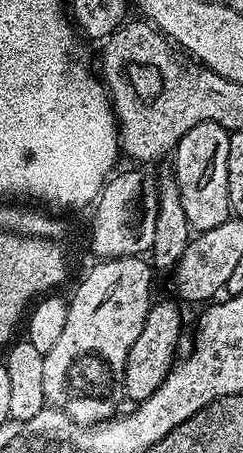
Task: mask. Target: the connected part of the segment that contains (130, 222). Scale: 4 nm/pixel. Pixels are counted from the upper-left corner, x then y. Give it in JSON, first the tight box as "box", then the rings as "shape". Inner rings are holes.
{"box":[90,168,158,260],"shape":[[[130,168],[123,174],[115,173],[102,188],[93,203],[94,219],[90,222],[90,250],[98,260],[107,258],[137,258],[145,255],[150,250],[152,236],[156,232],[156,212],[158,211],[158,191],[156,178],[153,173],[145,174],[145,169]]]}

